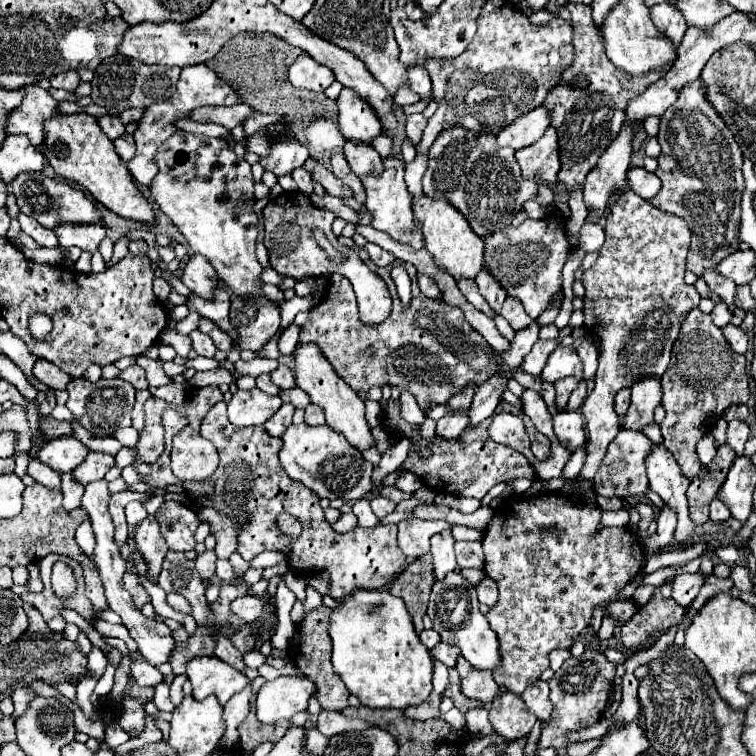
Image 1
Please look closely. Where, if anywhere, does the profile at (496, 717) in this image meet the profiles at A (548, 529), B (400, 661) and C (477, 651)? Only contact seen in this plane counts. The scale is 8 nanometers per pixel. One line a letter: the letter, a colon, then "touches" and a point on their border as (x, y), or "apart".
A: touches (511, 691)
B: apart
C: apart

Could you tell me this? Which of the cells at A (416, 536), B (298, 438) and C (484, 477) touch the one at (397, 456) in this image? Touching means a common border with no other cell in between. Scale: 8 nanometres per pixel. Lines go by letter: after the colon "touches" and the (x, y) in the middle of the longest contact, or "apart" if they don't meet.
A: apart
B: touches (371, 477)
C: touches (410, 448)

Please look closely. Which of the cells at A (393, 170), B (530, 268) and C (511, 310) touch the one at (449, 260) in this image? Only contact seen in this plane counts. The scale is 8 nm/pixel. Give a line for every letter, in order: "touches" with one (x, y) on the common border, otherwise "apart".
A: touches (419, 224)
B: touches (483, 252)
C: apart

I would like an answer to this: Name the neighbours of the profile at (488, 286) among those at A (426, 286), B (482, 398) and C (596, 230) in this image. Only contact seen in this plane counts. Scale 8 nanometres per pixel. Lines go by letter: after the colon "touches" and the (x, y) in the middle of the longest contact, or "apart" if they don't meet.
A: apart
B: apart
C: apart

